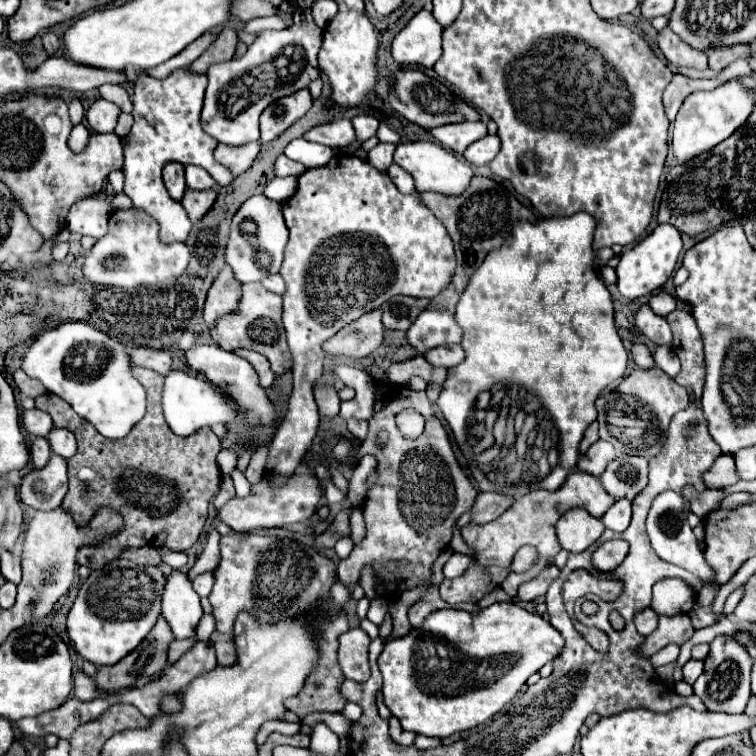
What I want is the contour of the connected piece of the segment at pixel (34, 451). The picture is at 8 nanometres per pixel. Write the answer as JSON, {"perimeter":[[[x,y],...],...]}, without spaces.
{"perimeter":[[[36,438],[30,446],[30,456],[32,456],[32,462],[36,468],[44,468],[46,462],[50,460],[50,442],[46,438]]]}

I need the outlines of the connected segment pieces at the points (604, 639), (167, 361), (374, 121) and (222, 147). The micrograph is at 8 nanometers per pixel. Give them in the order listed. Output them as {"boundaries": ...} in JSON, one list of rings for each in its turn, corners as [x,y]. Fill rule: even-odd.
{"boundaries":[[[[580,630],[584,634],[584,638],[587,642],[598,652],[606,654],[608,652],[608,646],[610,646],[610,638],[606,632],[602,630]]],[[[134,348],[130,352],[132,358],[132,366],[142,366],[142,368],[150,368],[156,370],[158,374],[166,376],[170,366],[172,366],[172,358],[166,350],[152,350],[152,348]]],[[[356,116],[352,120],[354,130],[356,130],[356,138],[360,140],[360,144],[372,136],[376,136],[378,128],[380,128],[380,120],[374,116]]],[[[252,142],[246,146],[226,146],[226,144],[218,144],[218,148],[214,150],[214,158],[216,162],[220,162],[222,166],[226,166],[232,176],[240,176],[242,172],[246,172],[254,158],[258,156],[260,144]]]]}

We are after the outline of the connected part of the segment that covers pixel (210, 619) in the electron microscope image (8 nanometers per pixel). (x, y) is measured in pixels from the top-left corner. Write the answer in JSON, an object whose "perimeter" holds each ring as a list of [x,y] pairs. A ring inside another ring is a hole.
{"perimeter":[[[204,614],[200,624],[198,624],[198,640],[208,640],[212,636],[212,632],[216,630],[216,620],[212,614]]]}

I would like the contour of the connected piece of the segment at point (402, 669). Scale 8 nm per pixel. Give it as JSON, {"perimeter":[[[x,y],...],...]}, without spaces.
{"perimeter":[[[496,602],[476,614],[454,608],[436,610],[420,628],[412,628],[406,636],[384,644],[384,652],[378,658],[384,676],[384,702],[400,720],[402,728],[416,734],[444,738],[472,730],[498,714],[520,692],[528,676],[540,672],[540,668],[552,662],[562,648],[564,638],[548,620],[514,602]]]}

